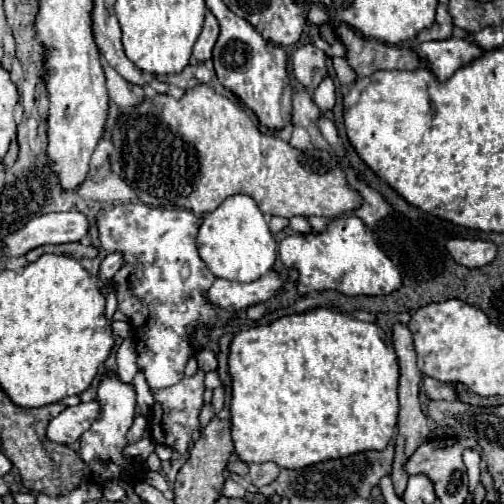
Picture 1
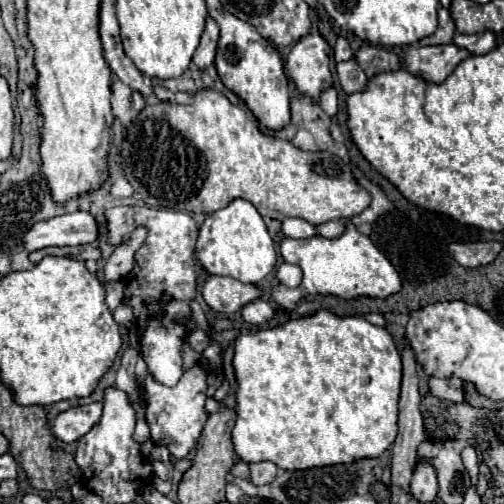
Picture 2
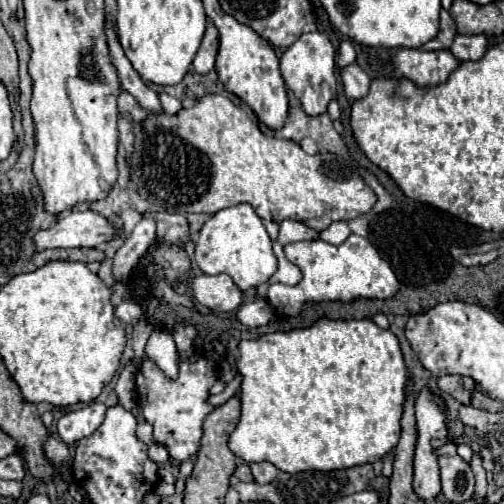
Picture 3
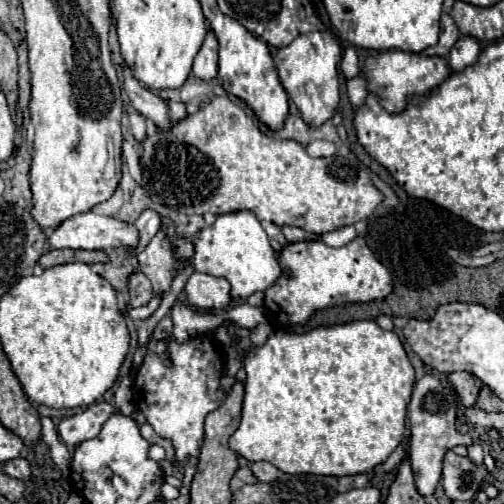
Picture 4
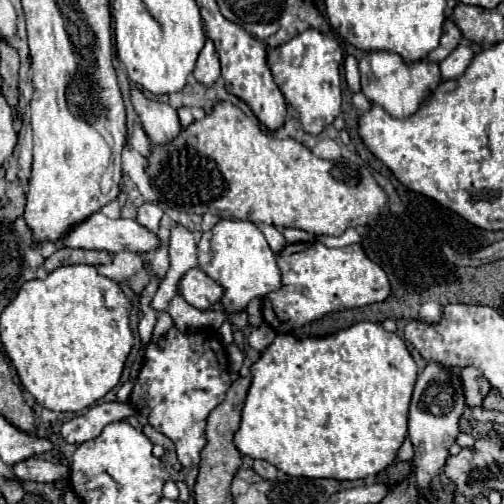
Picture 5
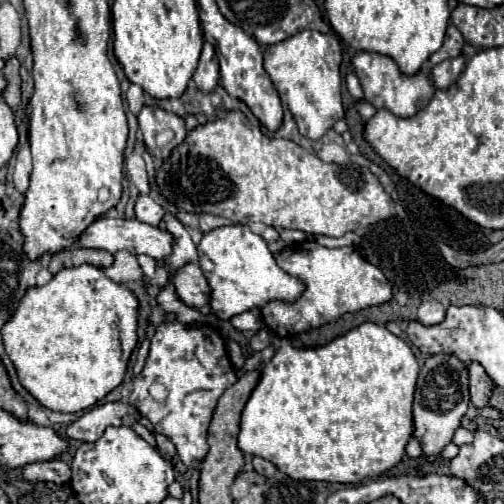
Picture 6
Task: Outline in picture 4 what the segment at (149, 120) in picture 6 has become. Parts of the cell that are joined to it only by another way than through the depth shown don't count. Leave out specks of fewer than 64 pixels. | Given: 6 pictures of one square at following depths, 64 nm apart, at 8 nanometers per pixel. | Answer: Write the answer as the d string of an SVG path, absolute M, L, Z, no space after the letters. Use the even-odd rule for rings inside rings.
M122 62L122 72L124 72L124 90L130 98L130 102L134 104L134 108L146 116L152 118L156 122L158 128L170 128L172 120L168 116L168 106L164 104L162 98L158 98L152 90L144 88L130 72L130 68Z

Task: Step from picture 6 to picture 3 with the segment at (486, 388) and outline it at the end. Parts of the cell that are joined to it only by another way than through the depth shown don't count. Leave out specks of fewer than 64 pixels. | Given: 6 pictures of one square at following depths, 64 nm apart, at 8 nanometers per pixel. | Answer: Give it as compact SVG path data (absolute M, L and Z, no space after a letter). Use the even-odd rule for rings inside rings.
M442 376L442 378L436 380L436 386L442 392L450 394L460 404L470 404L470 396L472 396L472 388L474 388L472 378L466 378L466 376Z

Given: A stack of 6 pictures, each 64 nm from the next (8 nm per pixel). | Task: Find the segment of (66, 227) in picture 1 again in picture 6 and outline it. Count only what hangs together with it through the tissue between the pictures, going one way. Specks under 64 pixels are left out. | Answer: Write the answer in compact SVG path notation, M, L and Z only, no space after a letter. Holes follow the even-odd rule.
M100 216L100 220L94 220L78 236L76 246L80 246L80 248L104 248L110 254L116 254L118 250L128 250L132 254L148 254L154 260L164 260L172 252L172 236L170 236L170 232L162 232L160 228L154 228L154 226L144 224L144 222L138 222L138 220L124 220L124 218Z

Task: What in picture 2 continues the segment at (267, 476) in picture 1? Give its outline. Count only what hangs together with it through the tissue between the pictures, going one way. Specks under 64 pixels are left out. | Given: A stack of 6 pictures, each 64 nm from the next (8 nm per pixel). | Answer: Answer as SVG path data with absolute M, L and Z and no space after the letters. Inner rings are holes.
M258 462L258 464L250 464L250 480L256 486L264 486L270 484L276 478L278 466L274 462Z

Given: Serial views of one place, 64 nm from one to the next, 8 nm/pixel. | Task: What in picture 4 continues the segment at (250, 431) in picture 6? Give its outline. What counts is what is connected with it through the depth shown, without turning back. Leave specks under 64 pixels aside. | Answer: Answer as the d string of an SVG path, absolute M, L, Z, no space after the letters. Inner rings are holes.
M356 320L348 324L334 324L334 326L318 326L304 334L290 334L280 332L272 334L262 346L252 346L252 356L244 354L242 364L246 370L244 382L244 406L242 406L242 422L238 430L230 436L230 448L250 462L266 460L280 468L286 474L324 474L324 476L346 476L346 474L362 474L378 464L382 464L390 452L404 440L406 434L406 406L410 402L412 386L414 386L414 368L404 352L400 338L394 332L382 330L374 320Z

